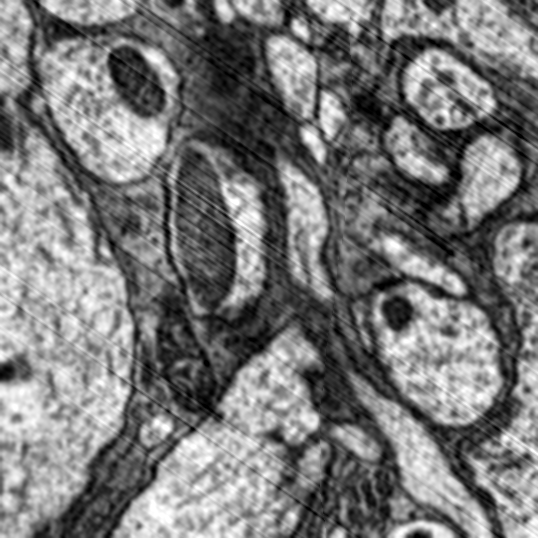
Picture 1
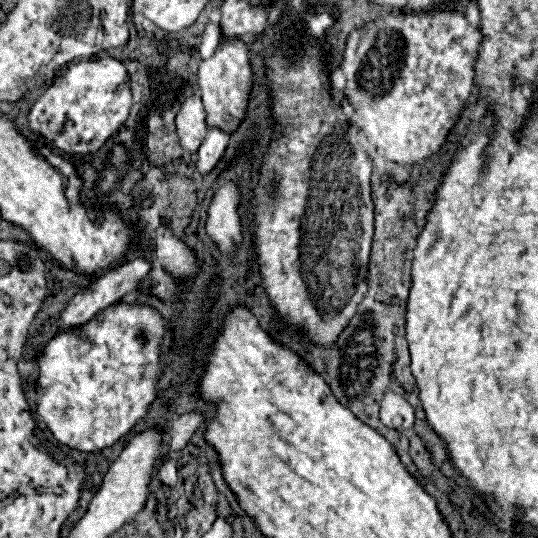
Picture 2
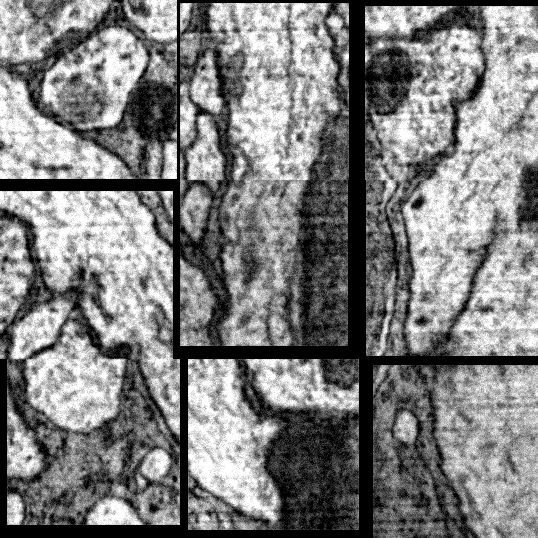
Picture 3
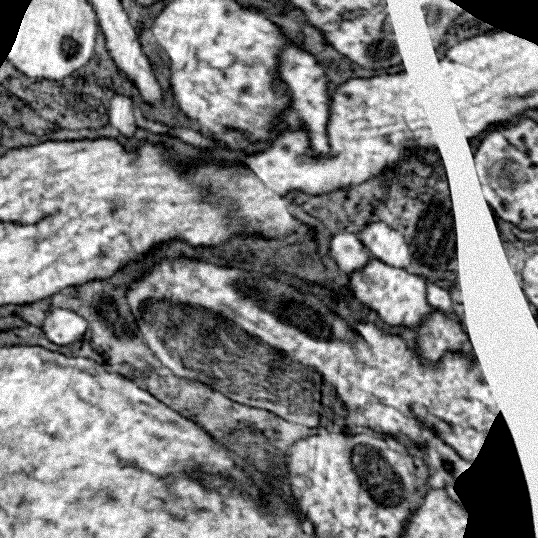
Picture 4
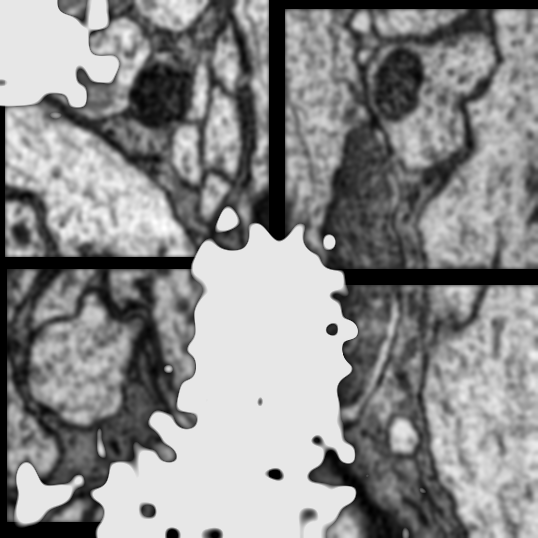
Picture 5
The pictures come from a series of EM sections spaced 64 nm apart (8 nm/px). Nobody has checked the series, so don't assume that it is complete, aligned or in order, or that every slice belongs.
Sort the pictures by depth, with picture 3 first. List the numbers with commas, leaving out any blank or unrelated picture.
3, 5, 4, 2, 1

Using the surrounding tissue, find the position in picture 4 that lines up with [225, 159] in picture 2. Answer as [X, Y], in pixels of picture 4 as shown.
[341, 265]

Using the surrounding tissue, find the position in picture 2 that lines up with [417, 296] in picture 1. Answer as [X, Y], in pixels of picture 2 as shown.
[123, 315]

